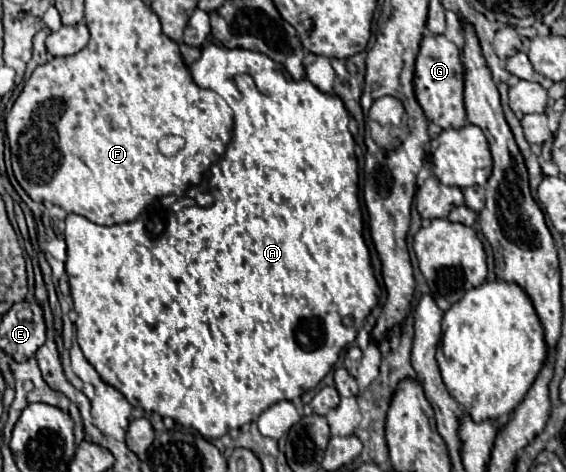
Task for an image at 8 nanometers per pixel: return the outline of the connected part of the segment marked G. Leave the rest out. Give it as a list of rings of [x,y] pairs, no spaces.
[[[426,33],[420,41],[420,49],[414,63],[414,95],[428,121],[442,129],[462,129],[466,125],[464,111],[464,65],[458,47],[444,35],[434,37]]]

